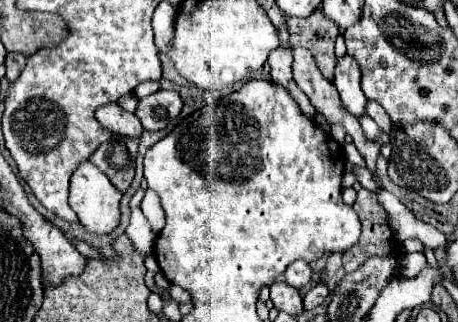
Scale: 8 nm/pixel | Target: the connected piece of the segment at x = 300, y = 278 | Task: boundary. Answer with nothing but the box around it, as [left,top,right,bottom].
[284,261,312,289]

